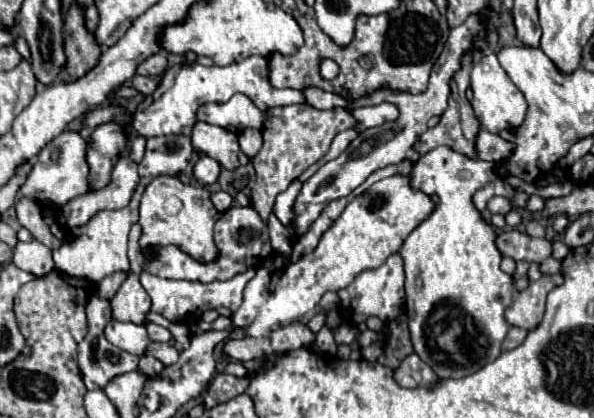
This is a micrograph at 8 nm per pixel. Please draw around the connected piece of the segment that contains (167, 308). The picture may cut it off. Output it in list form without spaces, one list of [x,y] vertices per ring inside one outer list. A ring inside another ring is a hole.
[[[142,270],[140,274],[140,282],[144,286],[144,290],[150,294],[152,300],[152,312],[162,314],[164,318],[168,318],[170,322],[180,322],[186,326],[192,326],[194,320],[200,318],[202,312],[212,310],[212,308],[220,308],[226,306],[232,312],[240,308],[242,304],[242,292],[248,280],[254,278],[254,270],[246,270],[238,276],[234,276],[232,280],[214,280],[210,284],[202,284],[202,282],[186,282],[186,280],[168,280],[168,278],[160,278],[160,276],[152,276],[148,272]]]

